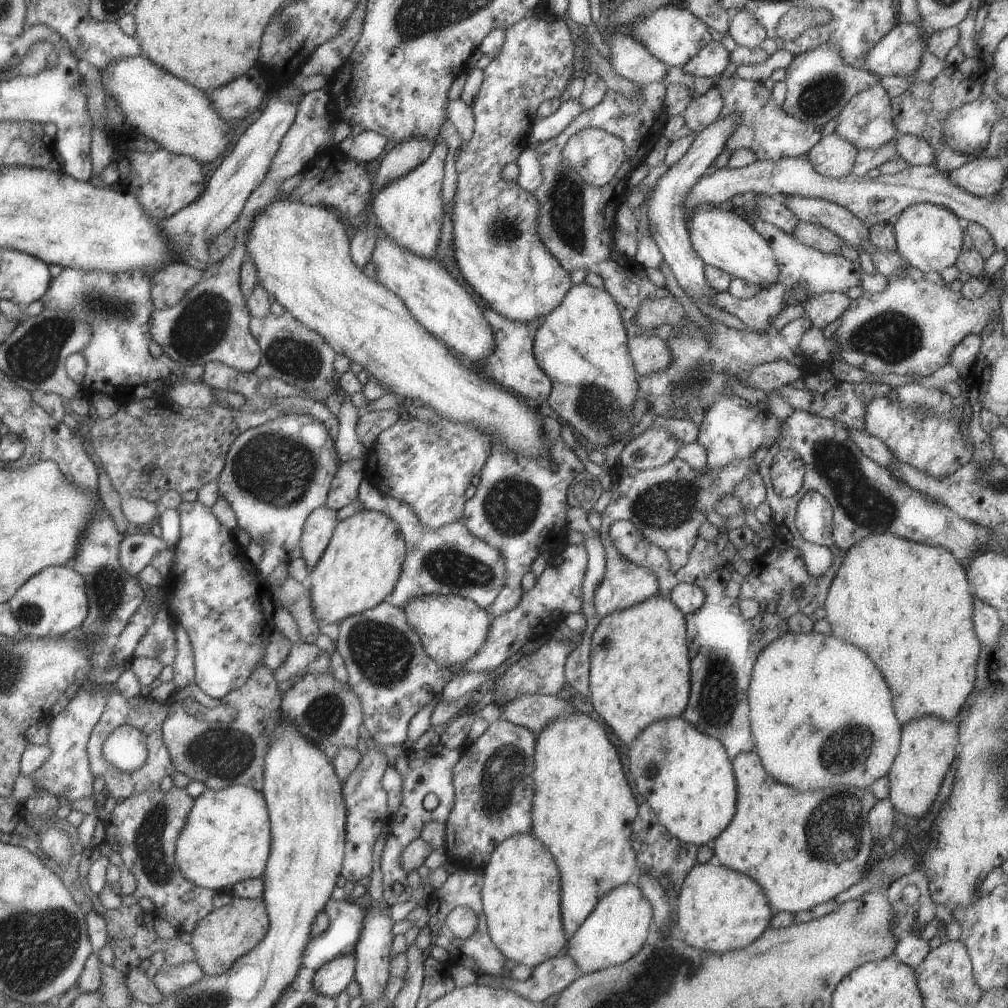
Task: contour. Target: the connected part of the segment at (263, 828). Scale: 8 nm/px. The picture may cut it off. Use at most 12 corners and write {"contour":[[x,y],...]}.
{"contour":[[205,788],[174,842],[181,876],[210,891],[261,878],[264,796]]}

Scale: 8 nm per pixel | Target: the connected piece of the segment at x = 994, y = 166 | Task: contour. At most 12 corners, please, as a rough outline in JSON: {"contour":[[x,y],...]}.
{"contour":[[975,156],[949,174],[976,197],[1005,186],[1004,160]]}

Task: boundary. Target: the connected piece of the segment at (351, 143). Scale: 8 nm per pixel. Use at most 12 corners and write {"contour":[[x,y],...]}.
{"contour":[[365,129],[345,135],[342,154],[367,163],[385,148],[383,135]]}

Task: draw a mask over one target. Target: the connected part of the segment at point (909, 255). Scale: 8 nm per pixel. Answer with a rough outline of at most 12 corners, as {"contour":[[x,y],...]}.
{"contour":[[915,203],[891,221],[896,252],[921,272],[955,264],[955,214]]}

